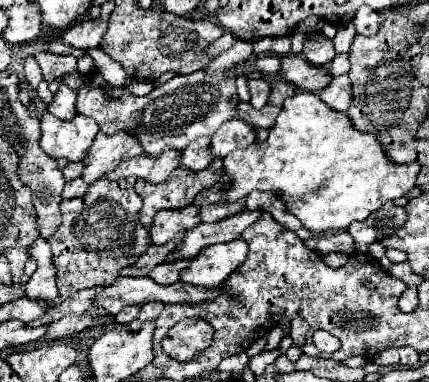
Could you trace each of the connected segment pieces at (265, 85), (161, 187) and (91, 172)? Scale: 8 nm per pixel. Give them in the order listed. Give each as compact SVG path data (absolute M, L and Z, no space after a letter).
M265 78L259 80L249 80L249 90L251 90L251 106L253 108L263 108L269 100L271 84Z
M213 160L213 162L209 164L209 168L205 168L205 170L201 170L201 172L189 172L189 168L181 168L181 166L179 166L179 168L175 168L175 170L169 174L169 178L167 178L165 182L161 182L161 184L149 184L147 180L137 180L135 192L143 198L143 208L141 208L141 212L139 212L141 224L149 230L149 228L153 226L153 216L155 216L159 210L165 210L165 208L177 210L177 208L185 208L185 206L193 204L195 196L197 196L201 190L211 188L211 186L219 180L221 174L223 174L223 162L221 162L221 160Z
M99 132L95 136L91 152L83 160L85 170L83 170L81 178L87 184L93 184L103 174L113 172L119 162L123 162L127 158L133 158L133 156L141 156L141 154L143 154L141 152L141 142L131 132L117 132L113 136L107 136L107 134Z

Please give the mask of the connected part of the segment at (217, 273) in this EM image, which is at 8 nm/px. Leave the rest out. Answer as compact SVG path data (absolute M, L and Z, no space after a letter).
M243 238L227 244L213 244L203 248L185 270L181 270L181 280L193 286L217 288L223 284L231 272L235 272L247 258L249 246Z

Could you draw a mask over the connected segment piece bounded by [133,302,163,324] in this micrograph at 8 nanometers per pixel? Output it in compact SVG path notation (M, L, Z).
M149 302L145 306L141 306L141 314L139 318L133 322L133 324L141 324L141 322L147 322L147 320L155 320L163 310L163 304L161 302Z

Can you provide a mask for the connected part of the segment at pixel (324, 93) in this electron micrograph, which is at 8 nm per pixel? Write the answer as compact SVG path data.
M347 74L333 78L333 82L321 90L319 98L337 112L347 112L351 104L351 80Z

